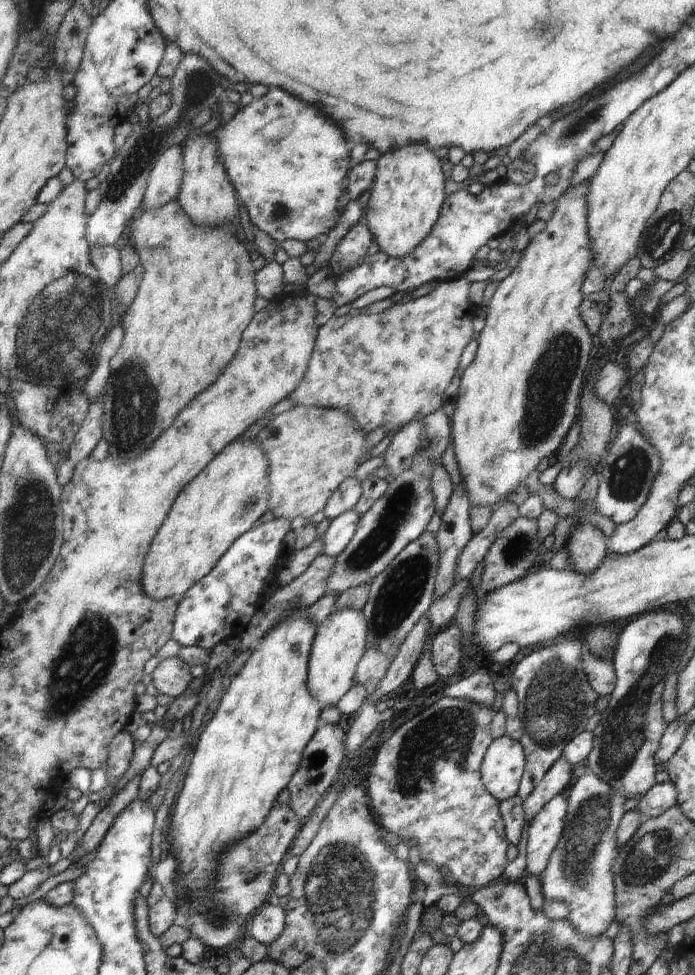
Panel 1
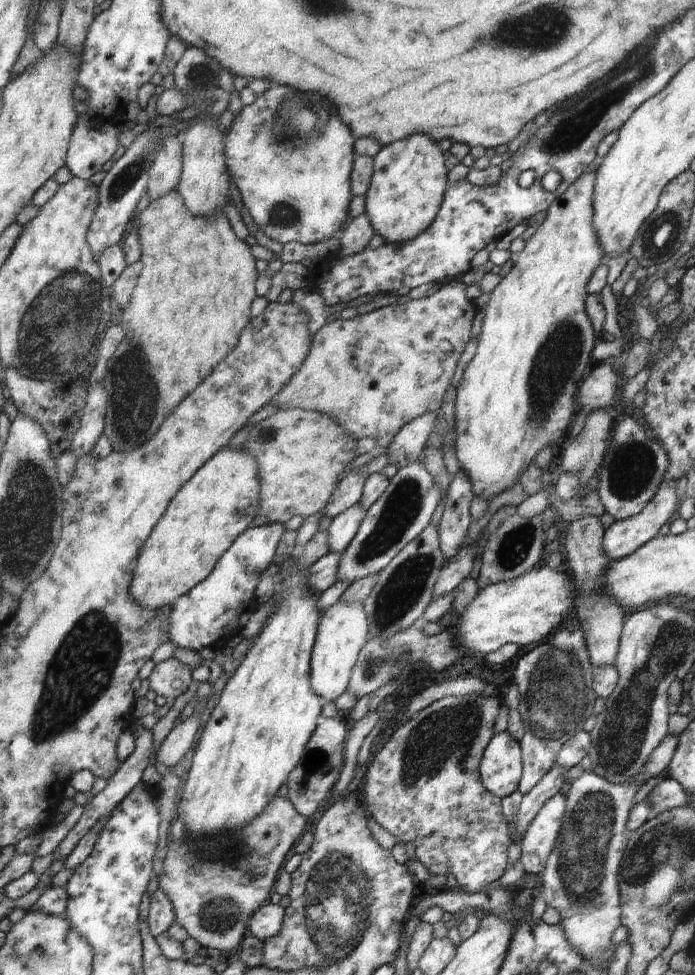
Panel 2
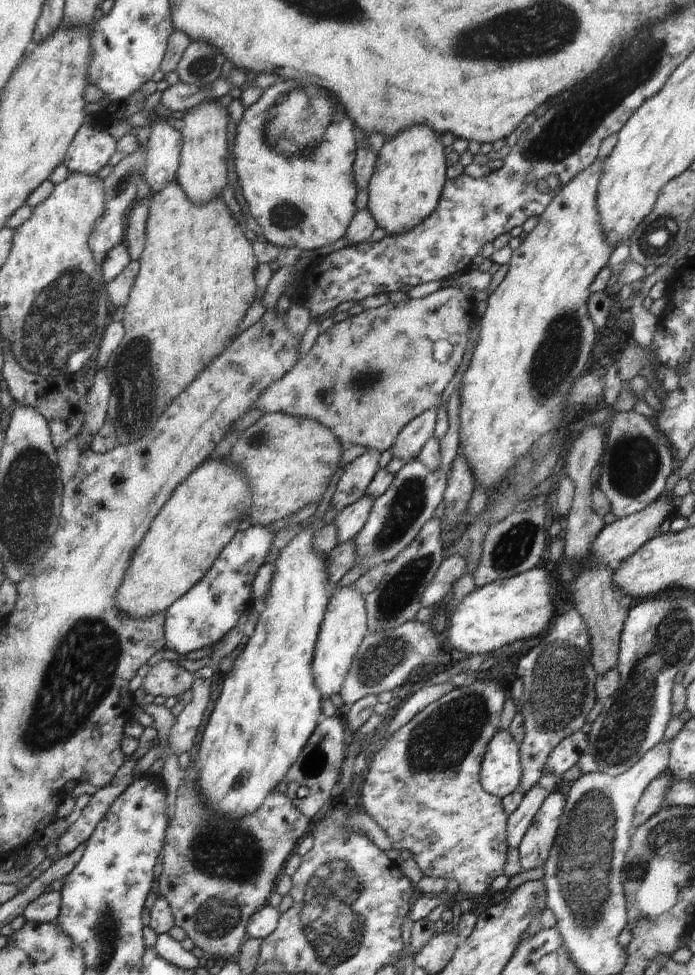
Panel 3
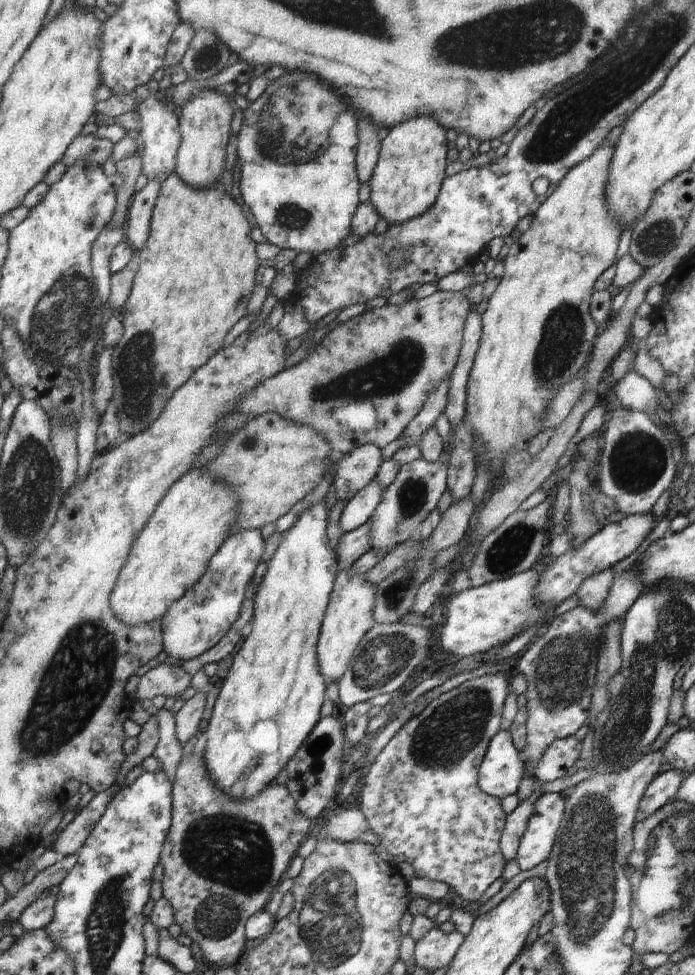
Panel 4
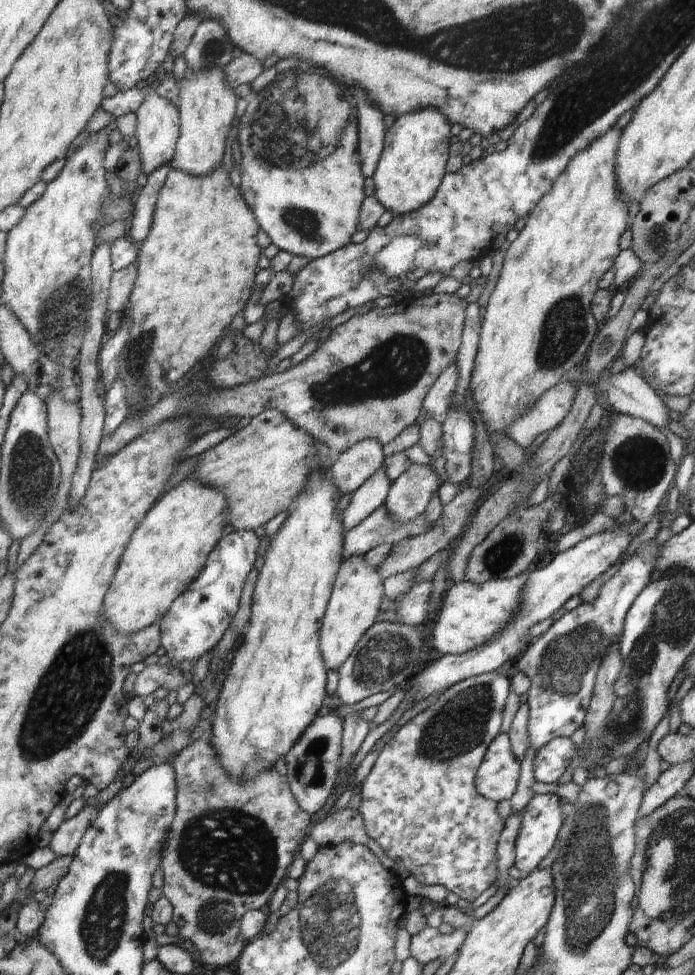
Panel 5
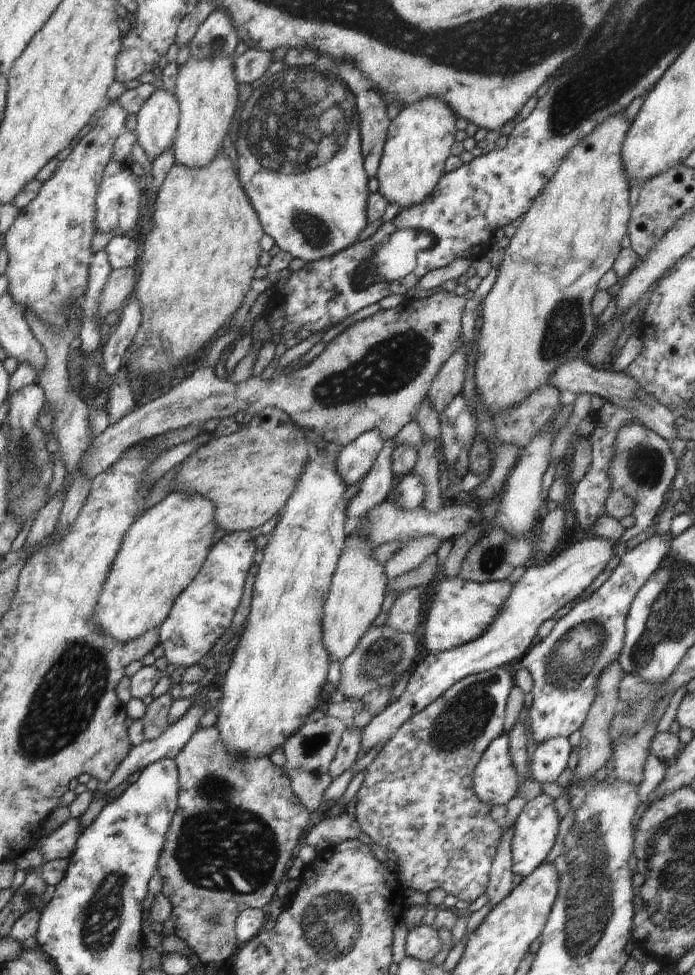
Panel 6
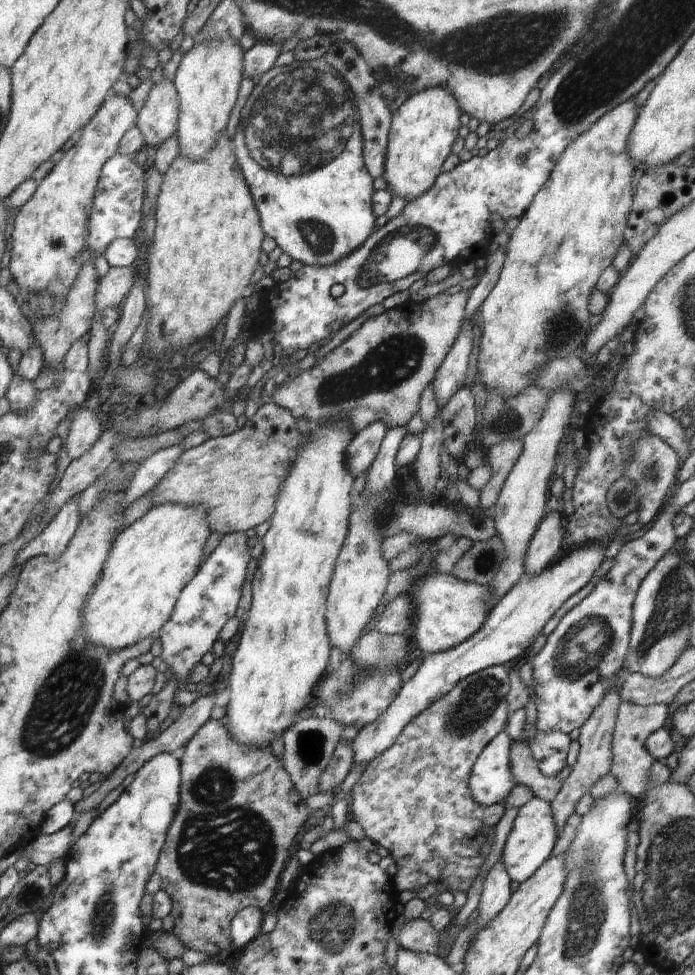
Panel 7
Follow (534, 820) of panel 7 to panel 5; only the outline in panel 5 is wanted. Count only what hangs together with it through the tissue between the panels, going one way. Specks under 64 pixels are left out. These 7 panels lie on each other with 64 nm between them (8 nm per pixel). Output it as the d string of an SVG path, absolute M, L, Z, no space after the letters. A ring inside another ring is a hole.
M554 793L534 794L533 798L523 808L522 824L520 824L520 832L518 832L518 838L516 838L516 860L514 866L524 876L536 870L540 866L540 862L546 858L548 852L556 848L558 844L556 842L558 833L562 828L563 822L566 820L566 815L560 801L561 798Z

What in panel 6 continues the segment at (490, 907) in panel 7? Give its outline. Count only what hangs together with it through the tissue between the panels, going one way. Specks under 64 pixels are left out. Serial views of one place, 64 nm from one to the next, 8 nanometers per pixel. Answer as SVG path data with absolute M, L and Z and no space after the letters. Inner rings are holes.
M514 826L501 836L497 848L496 856L492 861L492 872L490 872L490 880L486 886L486 896L488 896L487 904L498 906L515 887L512 879L512 836L514 836Z

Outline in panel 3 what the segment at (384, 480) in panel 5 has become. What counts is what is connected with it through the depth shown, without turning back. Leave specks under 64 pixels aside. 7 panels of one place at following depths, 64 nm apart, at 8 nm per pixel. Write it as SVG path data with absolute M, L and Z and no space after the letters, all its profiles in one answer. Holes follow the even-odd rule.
M358 500L341 510L334 519L336 526L336 546L356 537L363 530L375 500Z

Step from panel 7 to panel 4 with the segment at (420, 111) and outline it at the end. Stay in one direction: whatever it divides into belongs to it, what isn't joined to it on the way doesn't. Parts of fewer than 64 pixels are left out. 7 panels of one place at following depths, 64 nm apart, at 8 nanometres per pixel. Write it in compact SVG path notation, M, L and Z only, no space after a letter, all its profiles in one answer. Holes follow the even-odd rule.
M418 116L391 128L381 141L378 162L369 180L369 201L388 226L403 225L434 206L447 175L446 156L452 145L446 141L446 132L432 116Z

